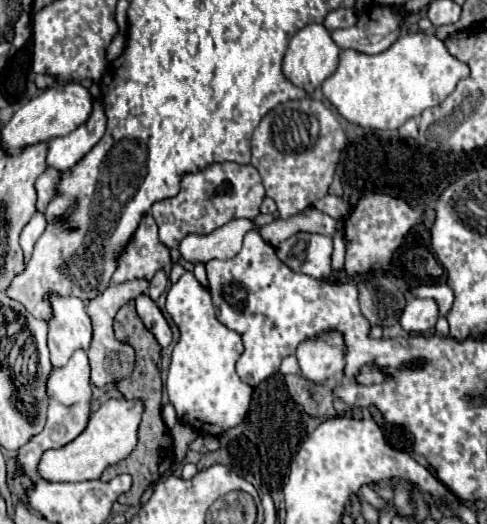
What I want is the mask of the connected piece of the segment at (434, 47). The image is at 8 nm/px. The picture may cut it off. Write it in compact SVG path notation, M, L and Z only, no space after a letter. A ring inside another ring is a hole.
M414 32L414 34L400 36L388 50L376 56L368 56L356 50L342 50L340 64L336 72L324 80L322 92L348 122L364 128L394 130L400 128L408 118L418 118L422 110L440 104L462 78L468 78L468 74L470 74L468 66L458 58L452 58L452 54L448 54L444 42L436 34Z

